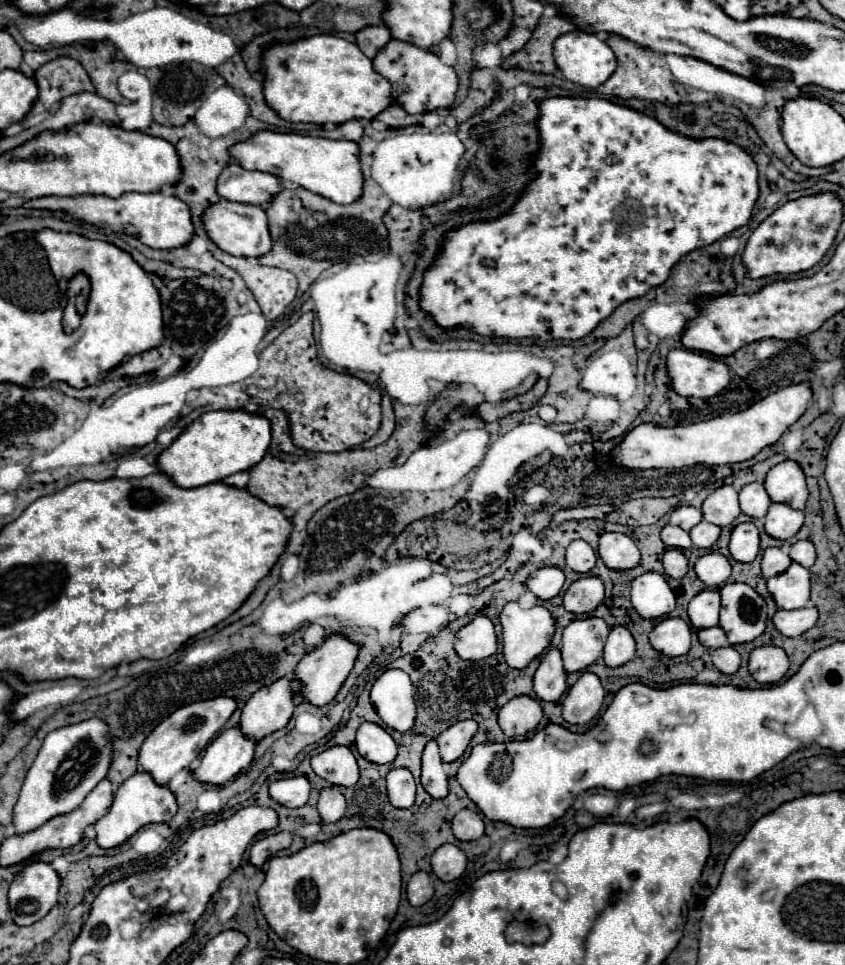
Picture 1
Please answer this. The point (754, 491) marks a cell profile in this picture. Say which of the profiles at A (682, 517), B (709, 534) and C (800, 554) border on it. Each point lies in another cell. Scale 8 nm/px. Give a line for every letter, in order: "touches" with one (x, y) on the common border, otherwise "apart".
A: apart
B: apart
C: apart

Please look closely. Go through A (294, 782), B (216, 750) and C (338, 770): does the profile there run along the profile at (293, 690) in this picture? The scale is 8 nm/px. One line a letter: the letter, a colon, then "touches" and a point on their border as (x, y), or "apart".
A: apart
B: touches (245, 736)
C: apart

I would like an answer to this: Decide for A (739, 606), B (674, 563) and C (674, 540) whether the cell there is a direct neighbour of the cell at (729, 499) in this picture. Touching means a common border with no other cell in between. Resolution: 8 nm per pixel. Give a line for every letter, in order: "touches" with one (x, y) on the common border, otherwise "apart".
A: apart
B: apart
C: apart

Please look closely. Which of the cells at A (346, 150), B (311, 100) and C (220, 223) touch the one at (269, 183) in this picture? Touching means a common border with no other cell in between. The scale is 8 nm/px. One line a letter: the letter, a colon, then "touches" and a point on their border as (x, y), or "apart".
A: touches (259, 170)
B: apart
C: touches (243, 202)

